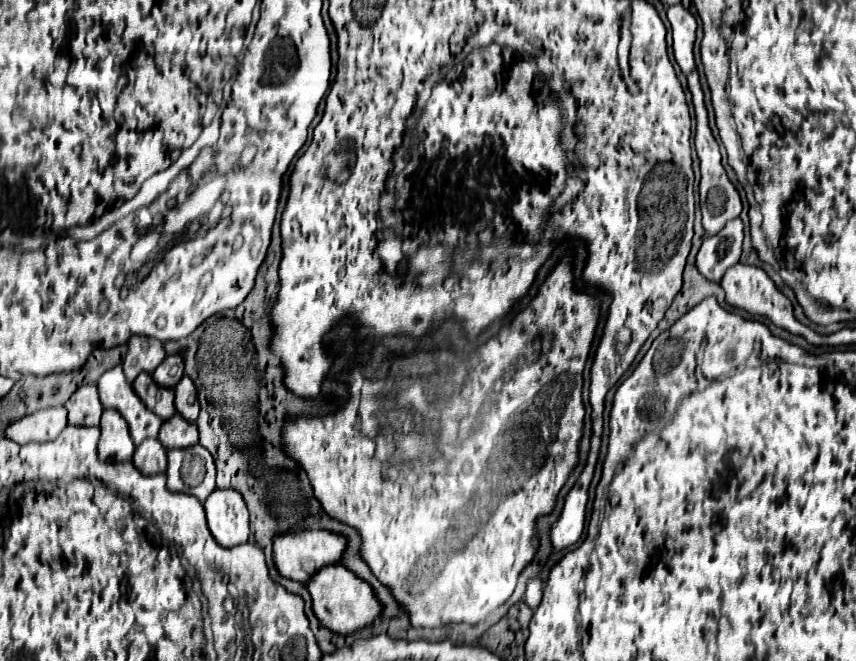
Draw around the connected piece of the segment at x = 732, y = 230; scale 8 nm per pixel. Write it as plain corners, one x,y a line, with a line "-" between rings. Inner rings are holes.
740,218
728,222
716,236
708,236
696,256
696,268
708,280
720,282
724,272
740,260
744,224

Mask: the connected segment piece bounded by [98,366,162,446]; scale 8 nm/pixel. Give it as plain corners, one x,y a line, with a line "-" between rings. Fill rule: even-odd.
114,366
102,374
98,380
98,392
104,408
114,408
124,416
136,446
140,446
146,438
156,438
162,420
152,414
144,402
140,402
138,394
126,382
122,366

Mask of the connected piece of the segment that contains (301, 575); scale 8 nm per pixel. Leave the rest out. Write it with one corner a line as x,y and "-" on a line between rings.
302,530
290,532
274,538
274,562
282,576
290,580
298,580
302,584
310,582
314,574
318,574
324,566
342,562
342,554
348,548
348,540
342,534
334,534
328,530

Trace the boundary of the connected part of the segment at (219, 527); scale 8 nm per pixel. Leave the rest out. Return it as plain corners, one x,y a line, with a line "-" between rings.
214,490
204,502
204,510
208,528
220,546
234,548
248,542
248,510
236,490

